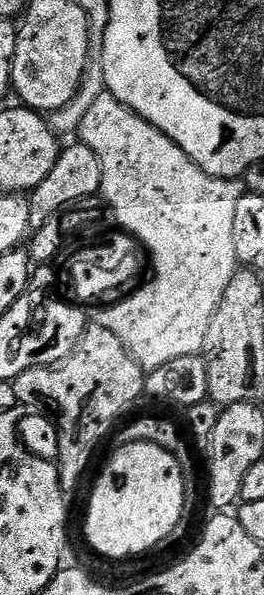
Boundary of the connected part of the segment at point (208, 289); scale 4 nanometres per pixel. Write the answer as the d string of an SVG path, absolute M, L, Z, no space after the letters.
M99 68L88 69L79 91L65 104L65 108L50 111L51 129L56 135L71 134L79 126L78 141L96 153L100 161L97 179L102 201L115 213L128 234L145 240L151 248L163 248L157 252L157 279L140 297L130 298L127 306L101 316L101 326L109 328L117 340L138 360L144 371L150 372L169 364L169 360L181 360L181 356L199 354L205 344L205 332L213 320L213 312L221 304L225 290L239 269L234 251L233 220L237 204L243 199L245 187L237 178L214 178L206 174L169 136L149 124L137 112L133 112L117 96L105 92L103 72Z

